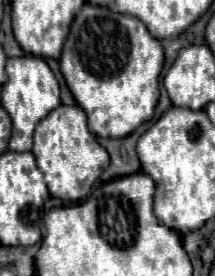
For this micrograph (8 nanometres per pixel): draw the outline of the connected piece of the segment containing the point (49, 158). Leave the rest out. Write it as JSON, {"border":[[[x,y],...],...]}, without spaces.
{"border":[[[60,105],[36,125],[32,153],[50,195],[62,201],[82,201],[88,197],[94,181],[110,165],[106,149],[100,147],[96,137],[90,133],[86,113],[78,105]]]}

